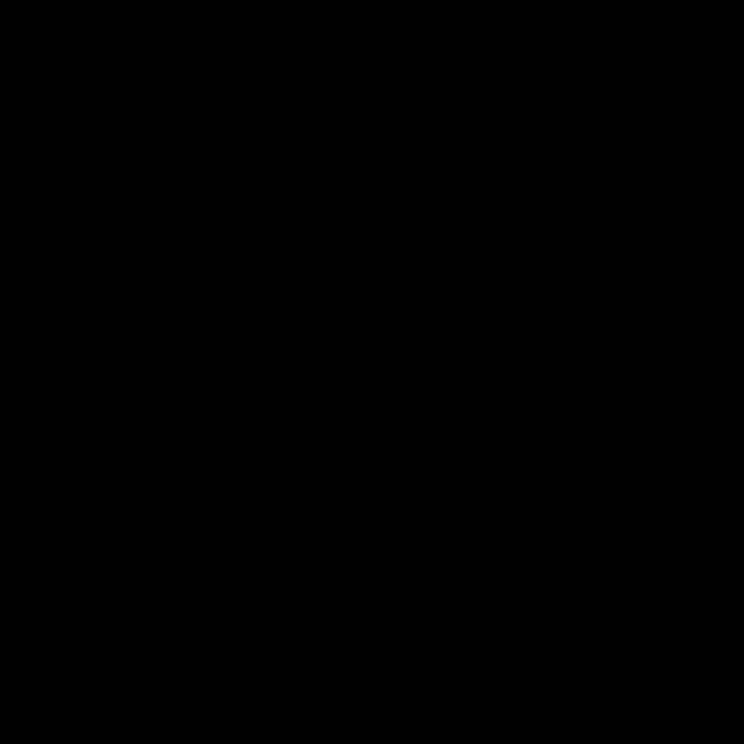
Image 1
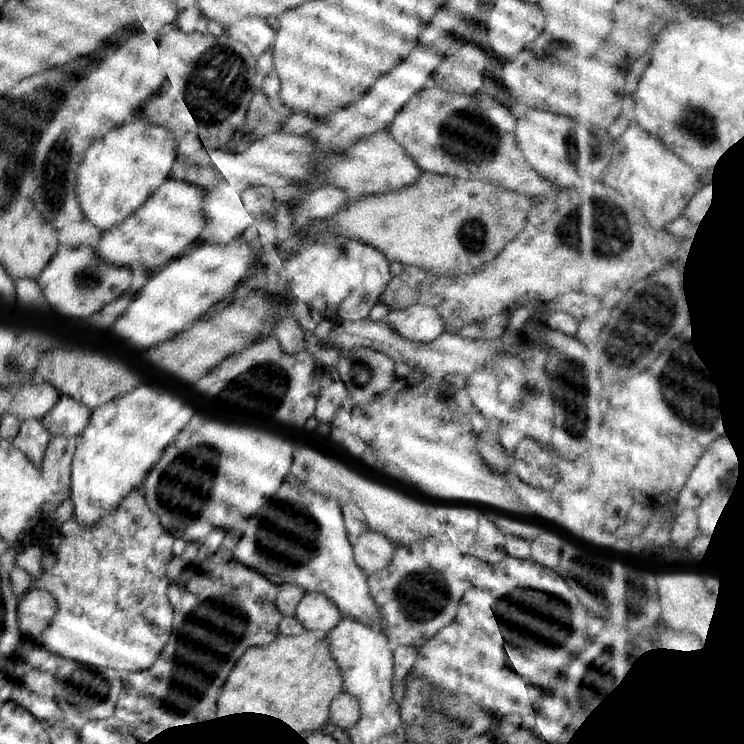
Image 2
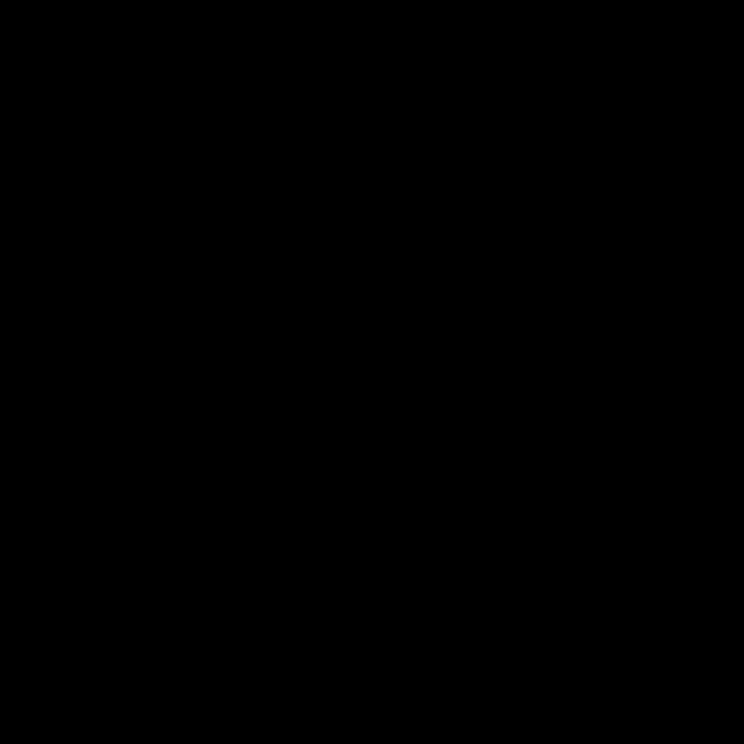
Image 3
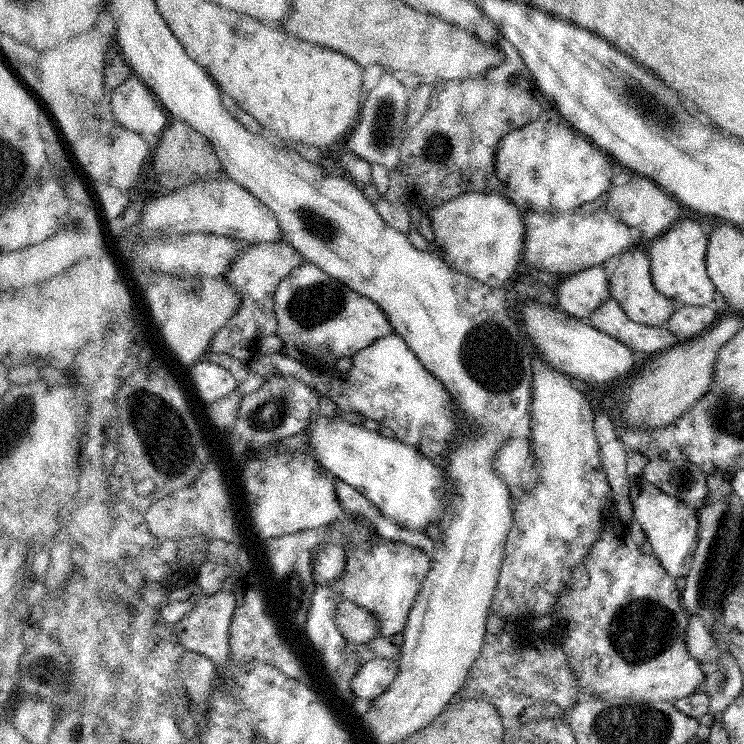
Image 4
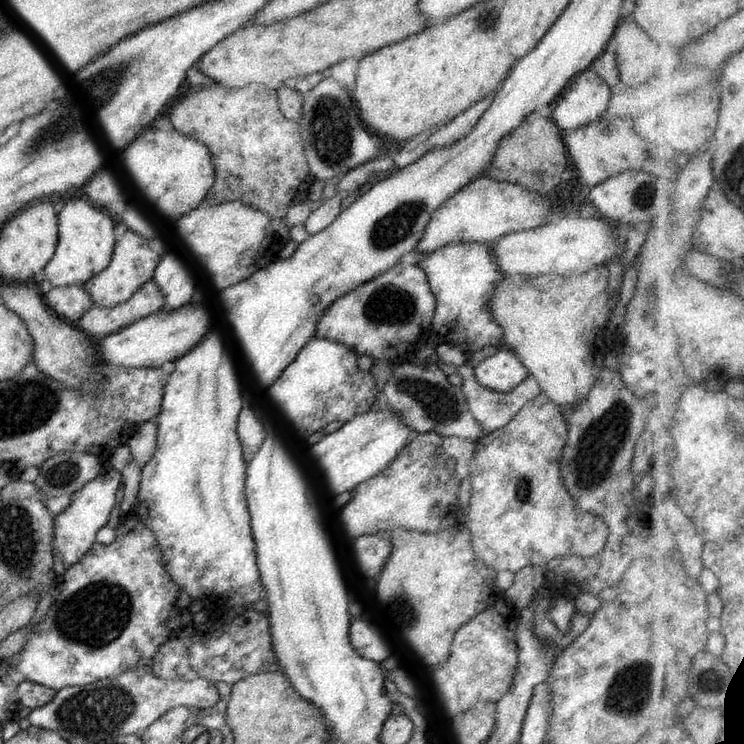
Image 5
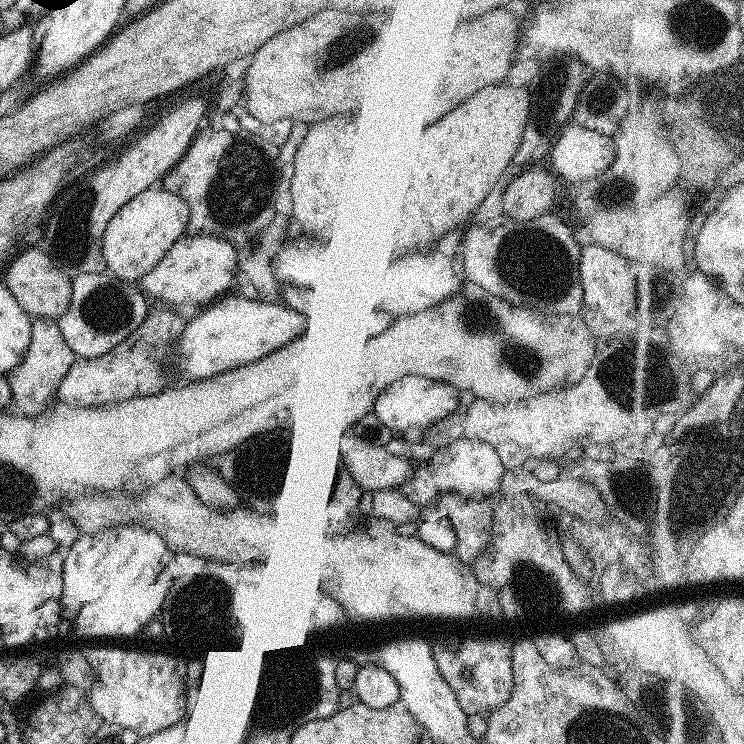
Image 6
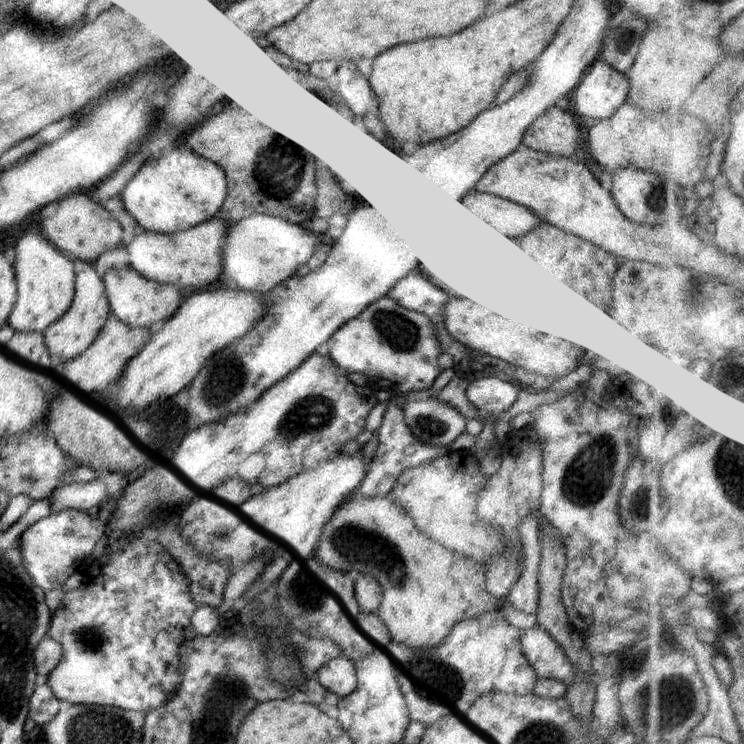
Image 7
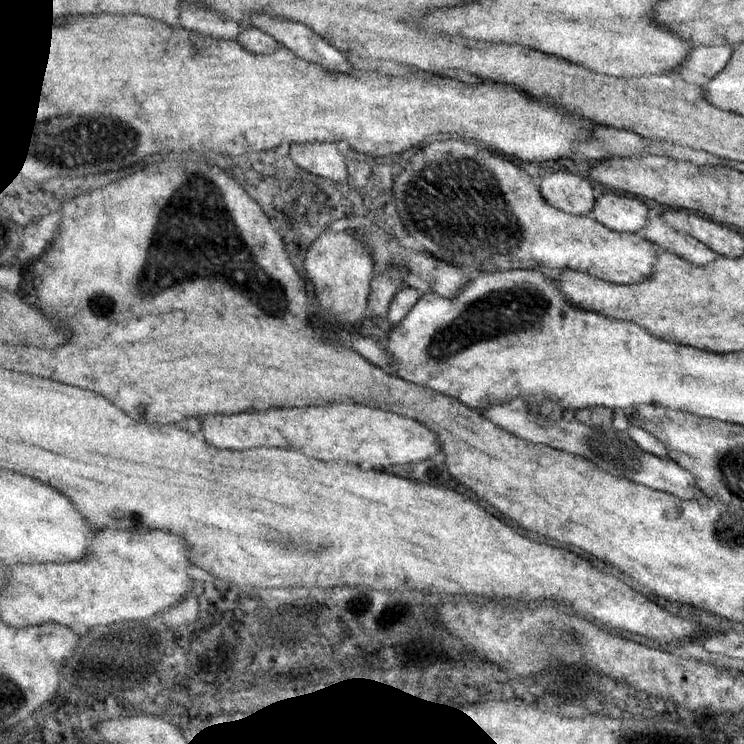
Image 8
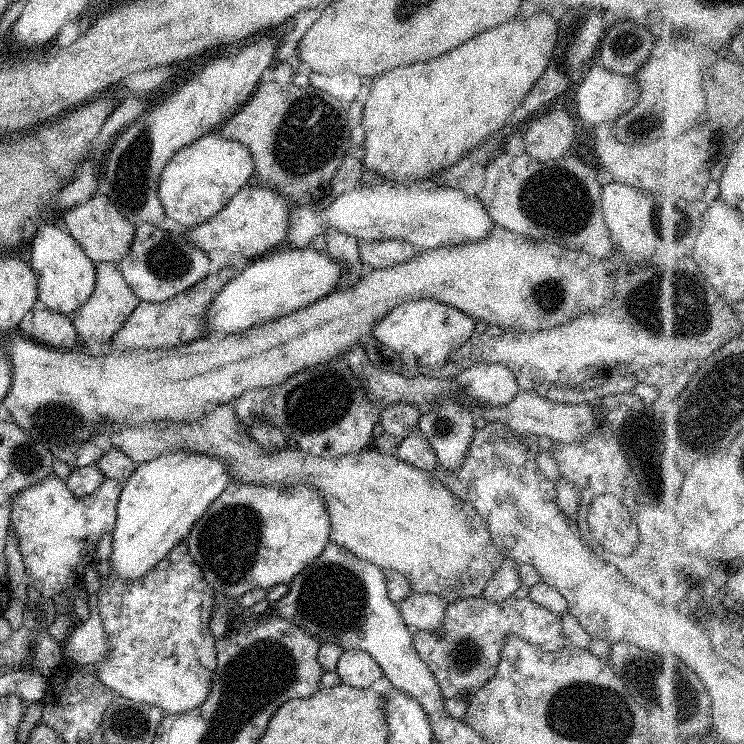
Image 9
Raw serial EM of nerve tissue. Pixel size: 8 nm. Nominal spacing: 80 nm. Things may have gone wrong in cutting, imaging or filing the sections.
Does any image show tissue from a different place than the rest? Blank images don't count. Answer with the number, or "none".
8

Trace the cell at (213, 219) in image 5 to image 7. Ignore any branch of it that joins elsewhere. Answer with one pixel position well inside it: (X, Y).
(261, 251)

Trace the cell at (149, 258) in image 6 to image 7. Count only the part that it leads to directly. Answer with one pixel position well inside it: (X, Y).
(182, 188)

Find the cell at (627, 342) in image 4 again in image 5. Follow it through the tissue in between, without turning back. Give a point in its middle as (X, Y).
(99, 322)

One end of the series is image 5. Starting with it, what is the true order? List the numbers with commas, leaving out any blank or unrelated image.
5, 4, 7, 2, 9, 6

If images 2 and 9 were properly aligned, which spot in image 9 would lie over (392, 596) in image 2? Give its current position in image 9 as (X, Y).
(428, 656)

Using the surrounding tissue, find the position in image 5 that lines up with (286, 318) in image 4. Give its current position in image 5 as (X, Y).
(424, 318)

